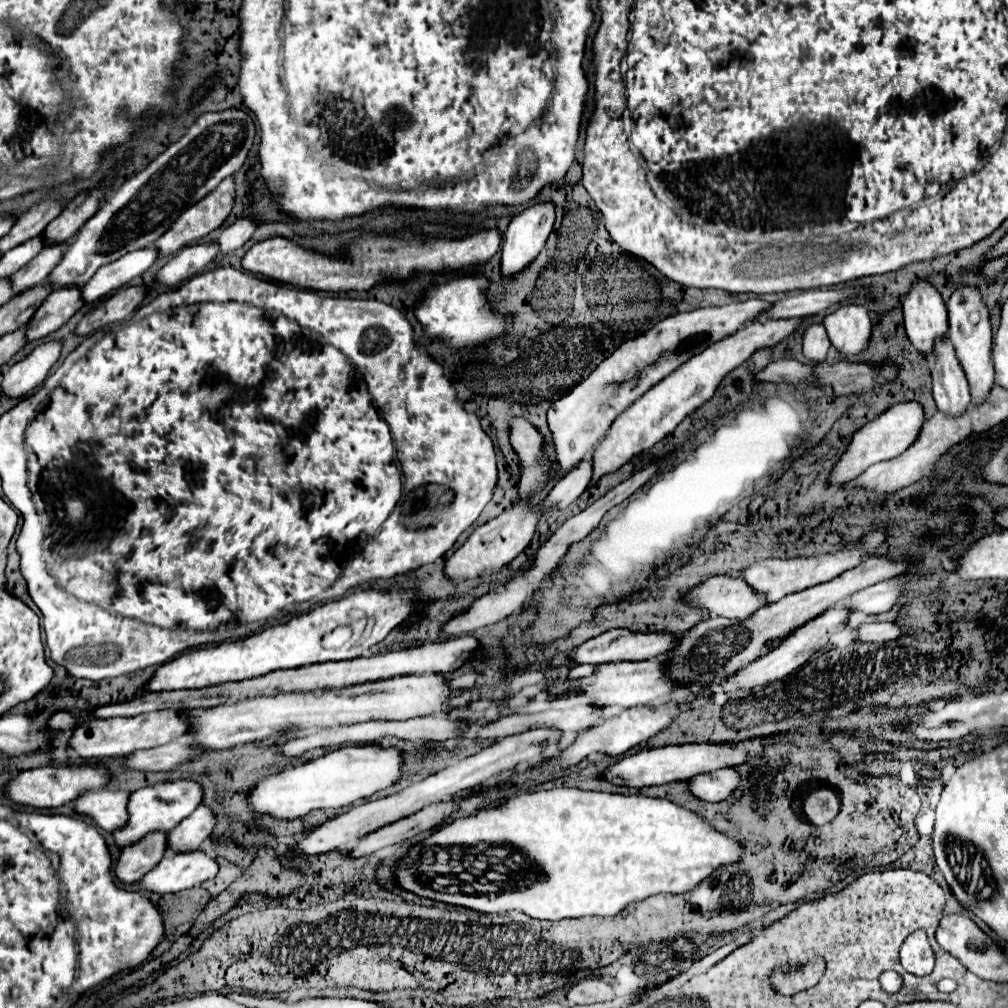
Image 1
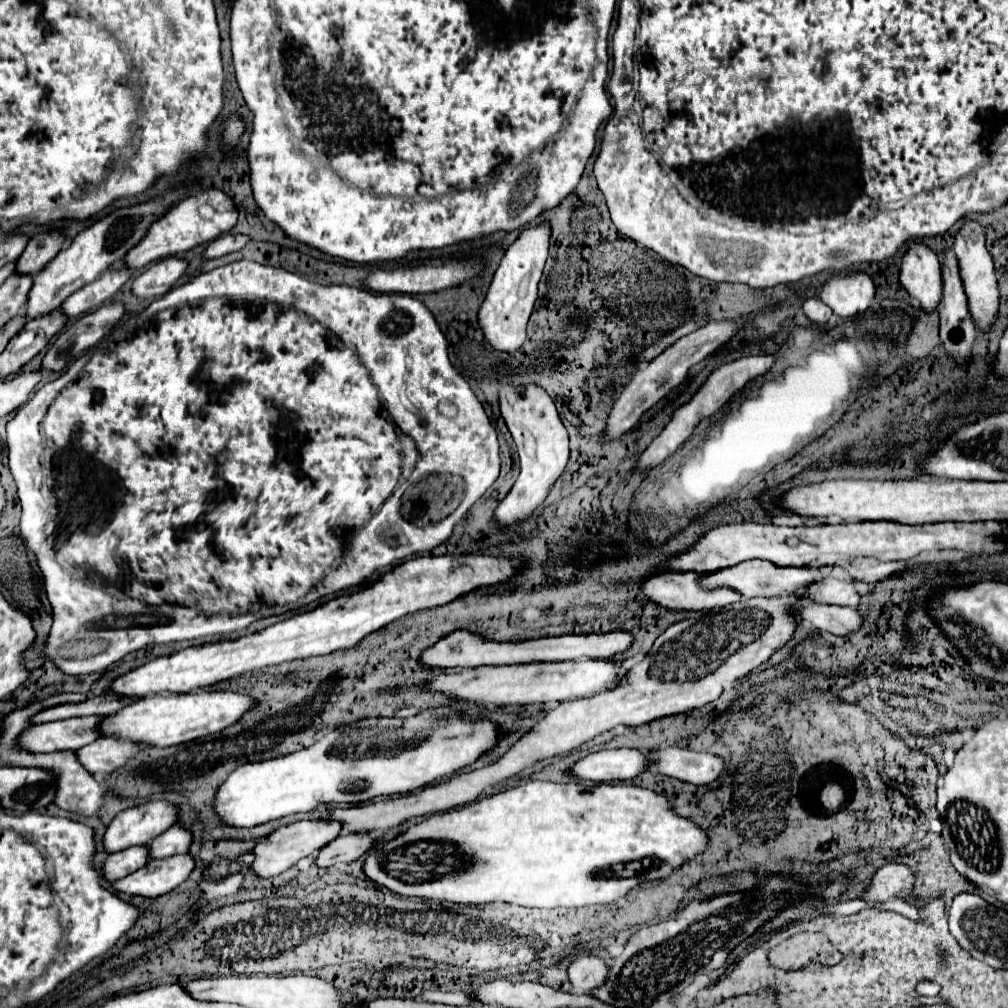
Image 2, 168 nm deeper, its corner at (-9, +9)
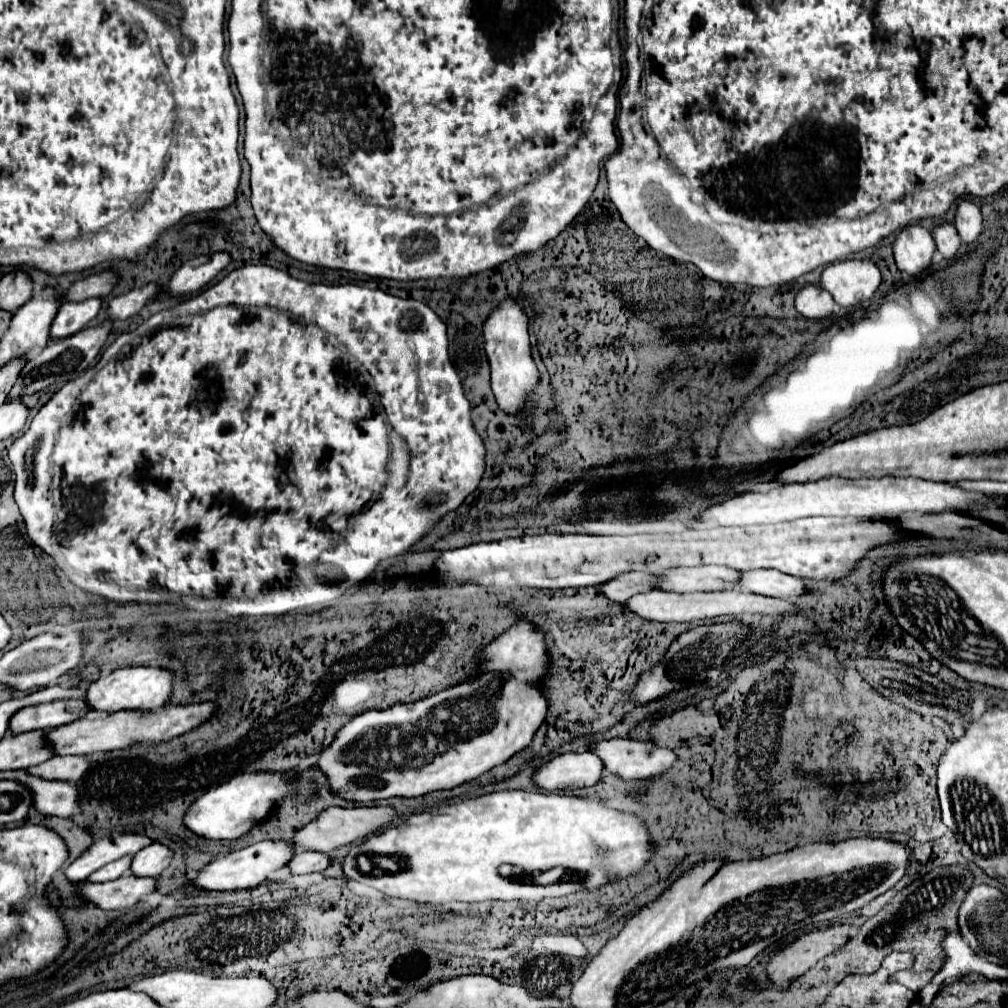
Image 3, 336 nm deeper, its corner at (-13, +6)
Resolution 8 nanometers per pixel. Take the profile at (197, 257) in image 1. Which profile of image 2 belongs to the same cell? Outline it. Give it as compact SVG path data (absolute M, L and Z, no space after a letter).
M167 257L153 263L133 281L133 295L137 297L161 297L165 295L187 271L187 261L179 257Z

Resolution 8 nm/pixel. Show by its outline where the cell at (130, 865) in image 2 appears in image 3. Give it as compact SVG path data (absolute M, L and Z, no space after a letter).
M123 856L121 860L115 860L99 870L95 870L87 880L89 882L109 882L109 880L117 880L125 874L129 874L129 866L131 866L131 856Z

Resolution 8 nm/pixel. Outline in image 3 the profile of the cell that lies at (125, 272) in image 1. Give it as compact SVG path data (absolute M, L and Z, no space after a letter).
M91 298L85 302L61 304L57 310L57 316L53 318L49 336L51 338L67 338L71 334L77 334L99 314L99 308L101 308L99 298Z

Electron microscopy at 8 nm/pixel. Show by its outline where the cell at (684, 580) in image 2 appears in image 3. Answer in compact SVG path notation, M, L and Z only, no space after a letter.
M621 572L619 576L603 582L597 586L601 590L601 594L605 594L609 600L613 602L625 602L625 598L651 590L653 588L653 576L645 574L645 572Z

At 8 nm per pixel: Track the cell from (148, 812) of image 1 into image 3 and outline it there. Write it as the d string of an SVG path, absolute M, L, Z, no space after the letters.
M113 834L111 838L97 838L75 862L67 866L65 878L69 882L83 882L97 868L123 856L133 856L147 844L151 844L151 840L145 834Z

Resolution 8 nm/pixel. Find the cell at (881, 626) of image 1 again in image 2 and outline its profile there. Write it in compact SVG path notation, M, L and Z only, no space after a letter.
M817 603L803 605L799 619L811 623L819 631L829 631L833 635L849 635L853 631L859 631L865 623L865 615L859 609Z

